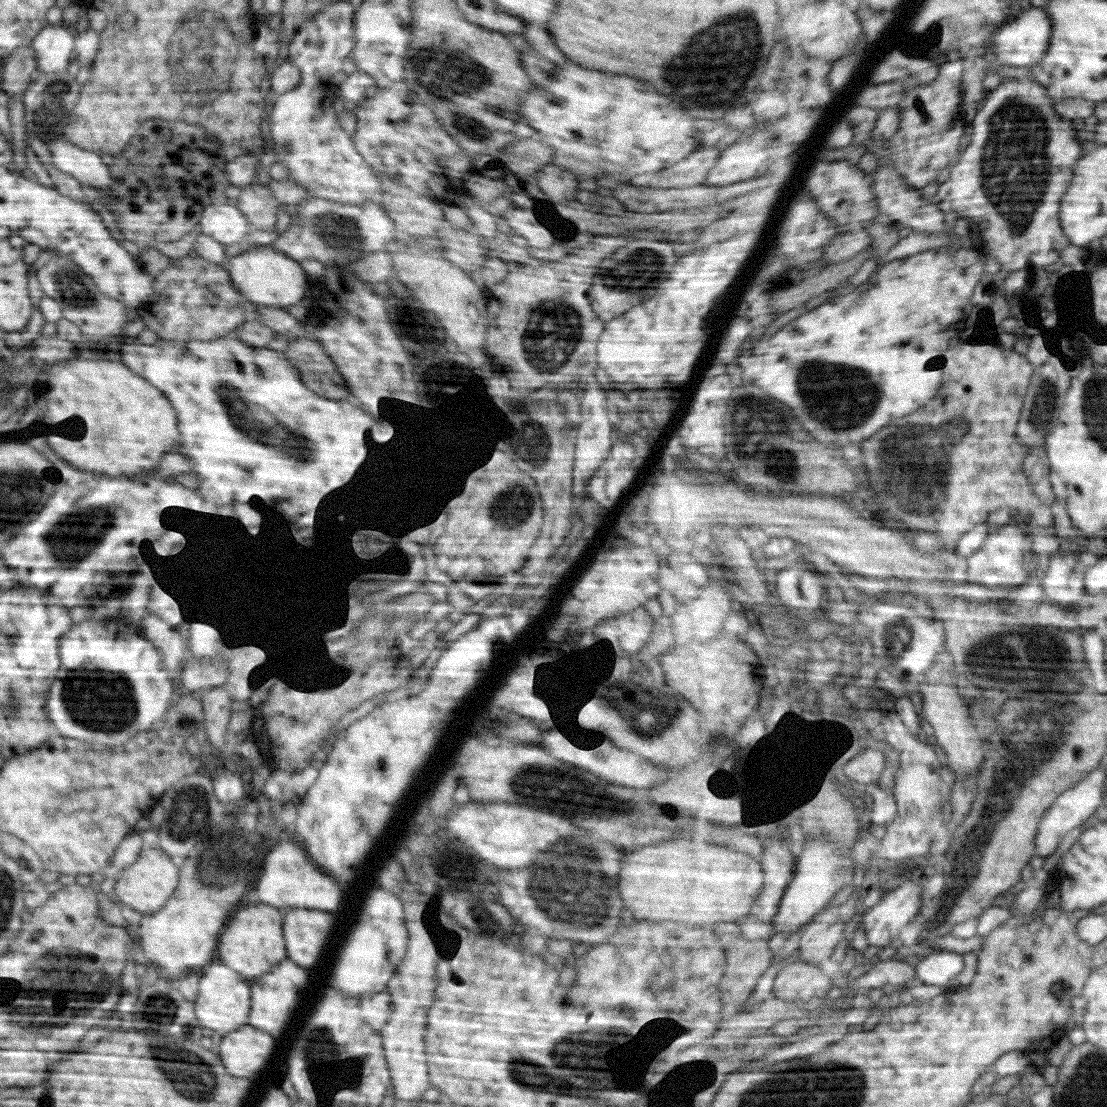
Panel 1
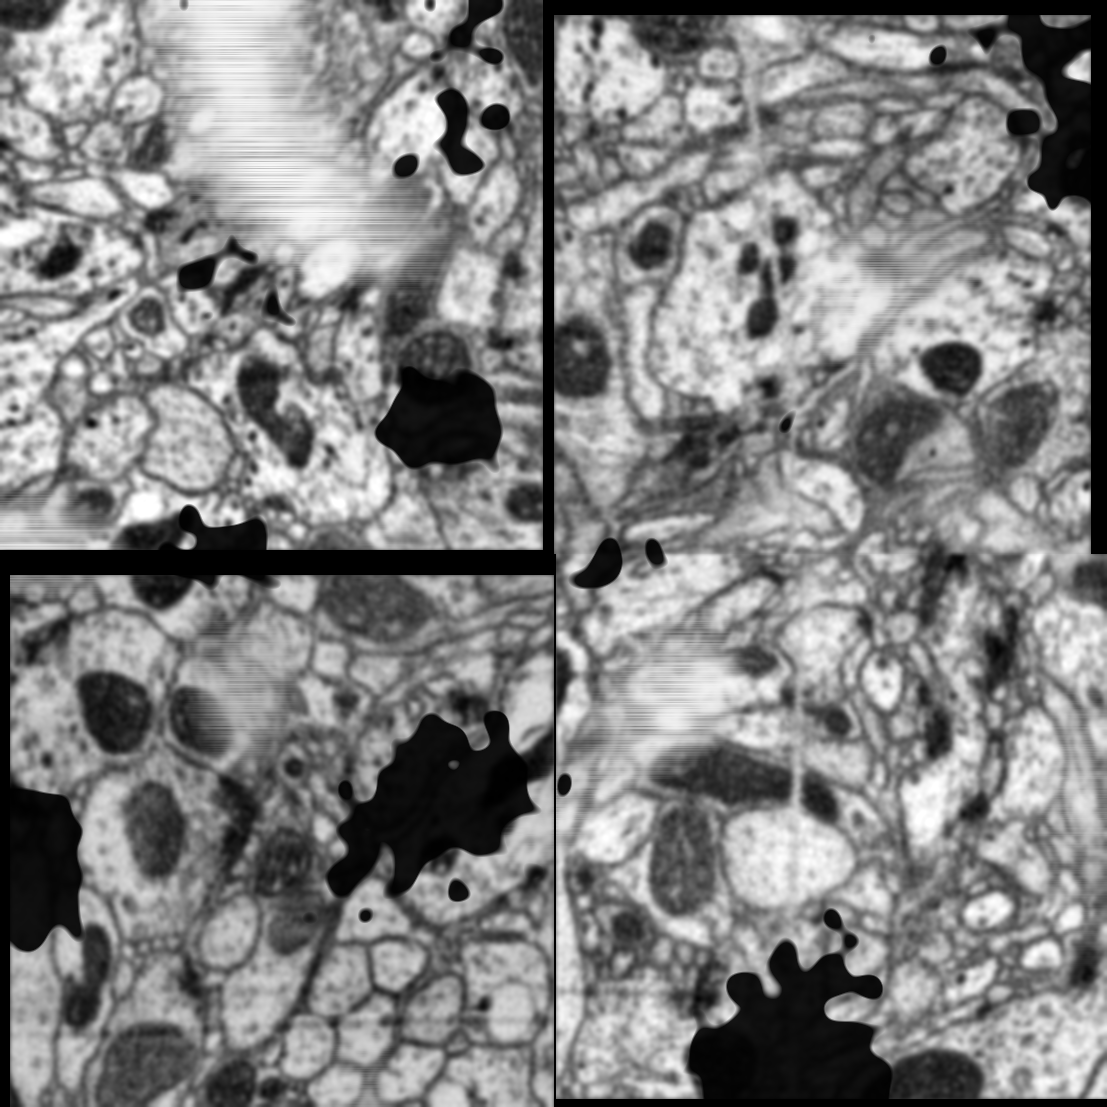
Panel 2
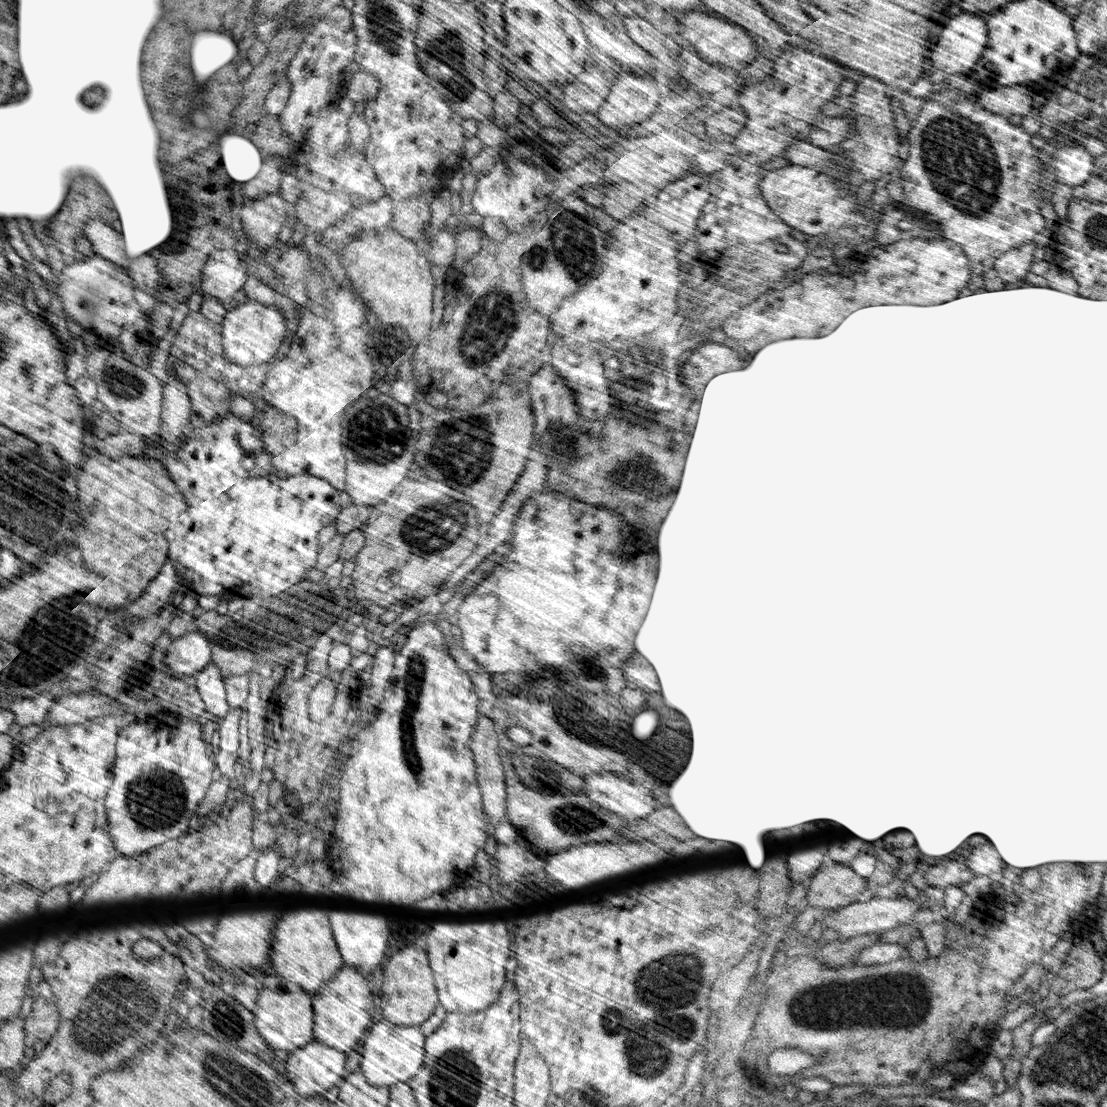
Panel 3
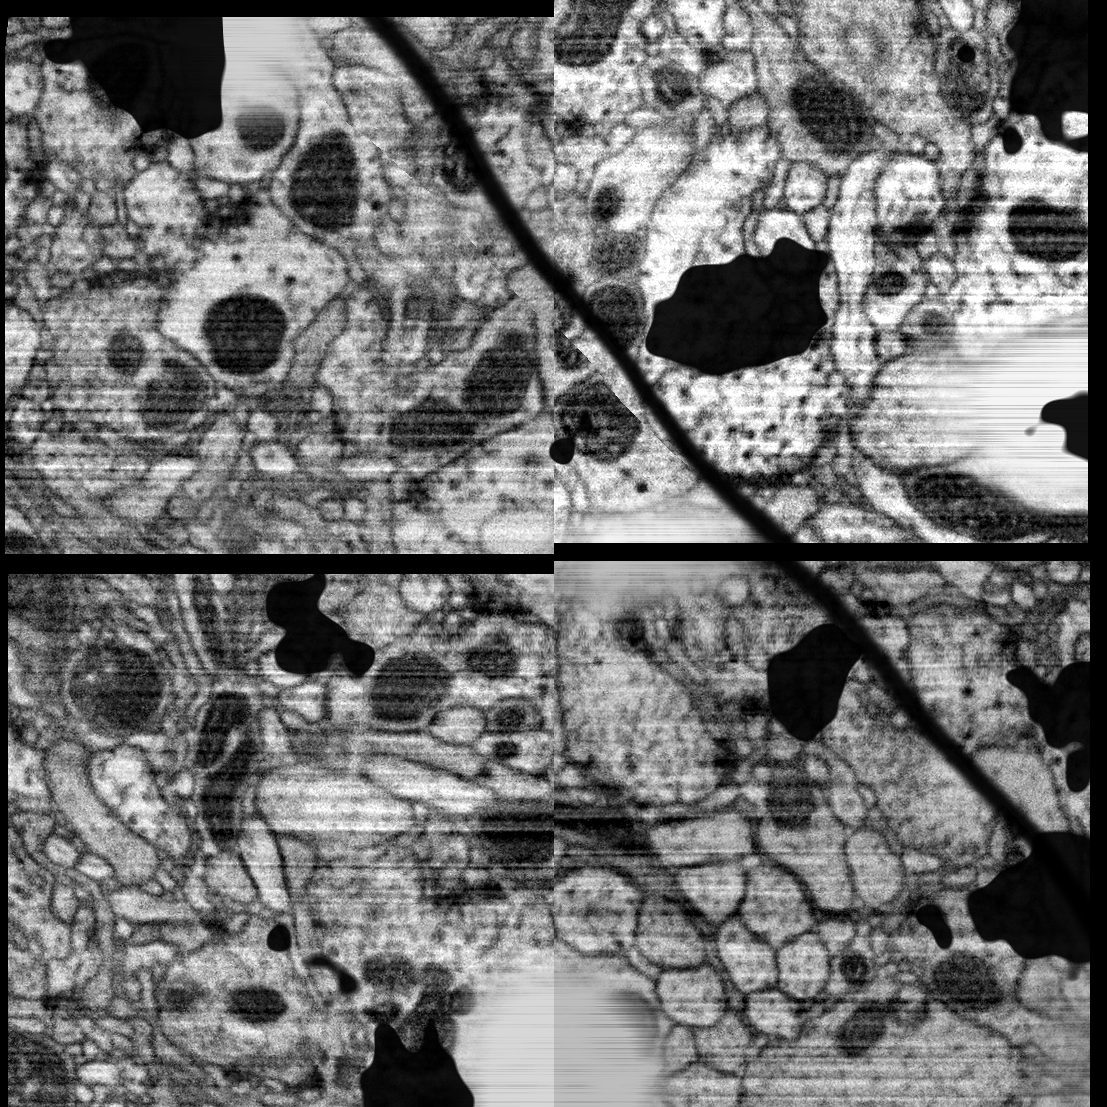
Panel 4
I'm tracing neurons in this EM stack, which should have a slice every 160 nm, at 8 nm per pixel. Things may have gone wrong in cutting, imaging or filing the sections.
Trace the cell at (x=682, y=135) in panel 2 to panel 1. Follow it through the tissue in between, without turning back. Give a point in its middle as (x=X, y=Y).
(x=684, y=173)

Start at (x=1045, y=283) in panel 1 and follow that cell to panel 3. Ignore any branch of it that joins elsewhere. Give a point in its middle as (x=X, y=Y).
(x=1012, y=267)

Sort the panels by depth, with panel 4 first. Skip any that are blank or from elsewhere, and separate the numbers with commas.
4, 3, 1, 2

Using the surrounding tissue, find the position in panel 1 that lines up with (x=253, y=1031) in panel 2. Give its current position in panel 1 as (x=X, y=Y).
(x=166, y=972)

